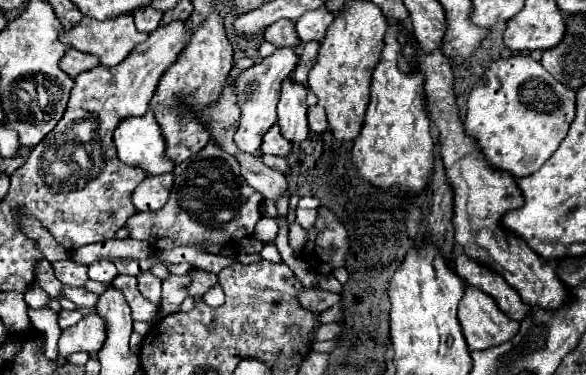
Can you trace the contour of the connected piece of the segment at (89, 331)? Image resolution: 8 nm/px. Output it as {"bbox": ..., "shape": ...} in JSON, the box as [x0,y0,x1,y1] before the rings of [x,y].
{"bbox":[58,314,106,358],"shape":[[[88,314],[78,324],[62,330],[58,340],[58,354],[62,358],[74,352],[88,352],[94,354],[102,348],[106,338],[104,320],[98,314]]]}

